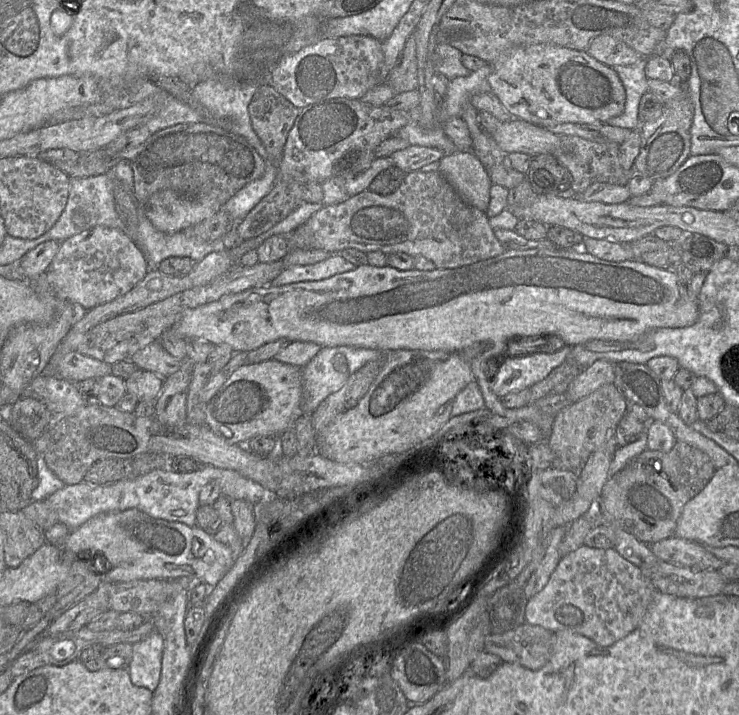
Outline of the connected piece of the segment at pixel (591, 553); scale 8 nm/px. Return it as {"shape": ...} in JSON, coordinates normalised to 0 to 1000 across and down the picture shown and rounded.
{"shape":[[[788,762],[759,779],[737,821],[713,841],[710,870],[746,884],[771,881],[788,887],[812,903],[825,903],[843,894],[866,873],[888,824],[866,793],[843,780],[831,766]]]}

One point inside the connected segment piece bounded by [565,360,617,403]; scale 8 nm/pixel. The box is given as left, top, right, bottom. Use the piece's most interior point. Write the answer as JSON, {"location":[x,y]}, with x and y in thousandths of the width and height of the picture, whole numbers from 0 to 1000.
{"location":[813,520]}

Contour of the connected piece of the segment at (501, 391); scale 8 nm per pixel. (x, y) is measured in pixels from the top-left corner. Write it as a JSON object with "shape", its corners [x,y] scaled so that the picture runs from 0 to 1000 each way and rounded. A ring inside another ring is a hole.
{"shape":[[[766,483],[760,488],[682,499],[667,530],[667,548],[678,558],[691,548],[719,543],[767,503],[773,488]]]}

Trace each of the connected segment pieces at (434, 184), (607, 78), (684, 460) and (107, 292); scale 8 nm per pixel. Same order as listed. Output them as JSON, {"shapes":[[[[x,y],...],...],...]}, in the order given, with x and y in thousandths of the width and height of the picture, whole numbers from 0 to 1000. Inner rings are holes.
{"shapes":[[[[555,239],[540,263],[529,271],[517,273],[493,266],[468,281],[437,287],[425,301],[405,317],[411,317],[413,343],[425,348],[457,354],[479,347],[494,354],[516,351],[521,355],[549,354],[570,357],[585,365],[594,376],[610,376],[671,359],[685,348],[668,327],[658,298],[632,285],[595,242]]],[[[747,62],[700,64],[682,71],[662,90],[667,94],[660,110],[664,130],[674,136],[697,166],[736,179],[756,172],[820,173],[844,155],[847,129],[836,103],[828,94],[798,78],[793,70]]],[[[917,615],[905,632],[876,628],[821,671],[812,695],[819,706],[819,726],[835,731],[876,761],[909,751],[926,708],[953,684],[968,657],[968,650],[955,634],[924,617]]],[[[129,316],[83,338],[62,383],[77,415],[120,434],[171,411],[202,378],[194,352],[168,324]]]]}

